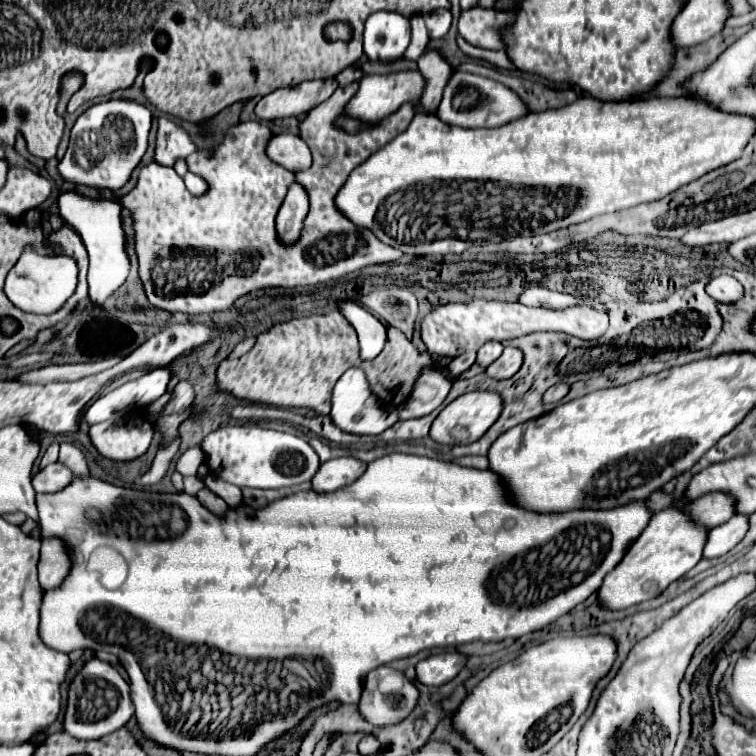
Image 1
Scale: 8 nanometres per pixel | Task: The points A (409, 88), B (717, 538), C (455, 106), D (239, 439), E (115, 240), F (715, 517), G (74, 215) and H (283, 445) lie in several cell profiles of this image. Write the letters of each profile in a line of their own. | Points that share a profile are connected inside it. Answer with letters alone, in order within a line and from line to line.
A
B
C
D H
E G
F

